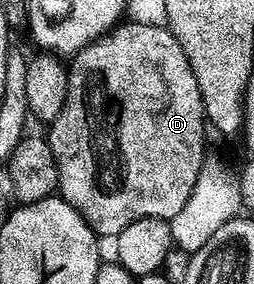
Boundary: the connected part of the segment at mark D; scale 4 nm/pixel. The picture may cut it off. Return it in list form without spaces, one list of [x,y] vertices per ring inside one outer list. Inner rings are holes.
[[[120,22],[111,31],[105,33],[100,40],[93,41],[92,44],[75,53],[70,61],[67,77],[69,78],[69,90],[65,94],[65,106],[61,106],[61,114],[57,114],[57,118],[50,121],[51,133],[46,133],[45,136],[45,139],[51,143],[53,158],[57,162],[58,195],[62,196],[65,202],[69,202],[69,206],[73,206],[73,210],[77,210],[81,218],[85,218],[87,225],[100,238],[106,238],[106,236],[114,238],[121,230],[125,230],[125,226],[141,218],[161,218],[169,222],[173,214],[181,214],[181,206],[189,202],[189,194],[193,194],[193,186],[205,163],[205,157],[203,157],[205,117],[201,90],[197,86],[197,78],[193,78],[193,66],[189,66],[189,58],[185,50],[181,50],[181,42],[177,42],[170,28]]]

